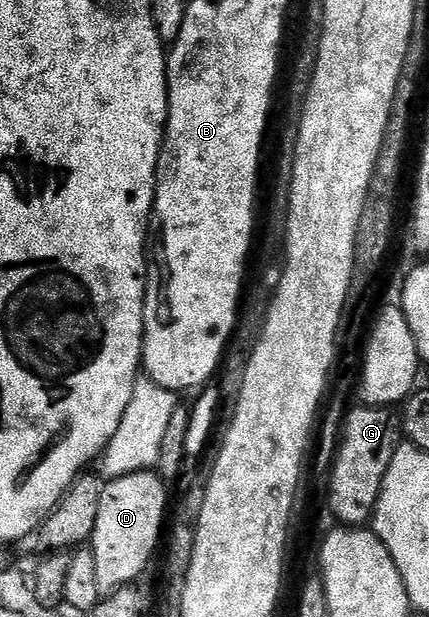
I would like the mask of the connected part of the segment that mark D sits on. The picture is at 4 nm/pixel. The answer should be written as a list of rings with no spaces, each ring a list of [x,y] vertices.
[[[155,471],[127,474],[104,484],[101,503],[97,507],[97,523],[89,542],[93,559],[97,562],[100,594],[115,593],[121,587],[138,582],[147,564],[154,559],[169,513],[166,484],[168,482]]]

